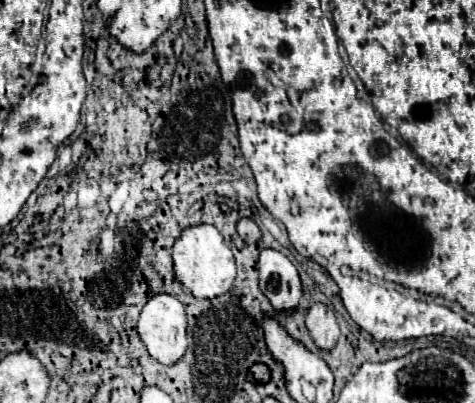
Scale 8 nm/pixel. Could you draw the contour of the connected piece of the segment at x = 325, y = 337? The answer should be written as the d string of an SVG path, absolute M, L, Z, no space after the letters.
M326 304L310 306L306 314L306 328L314 344L322 350L332 350L340 338L340 328L334 312Z

